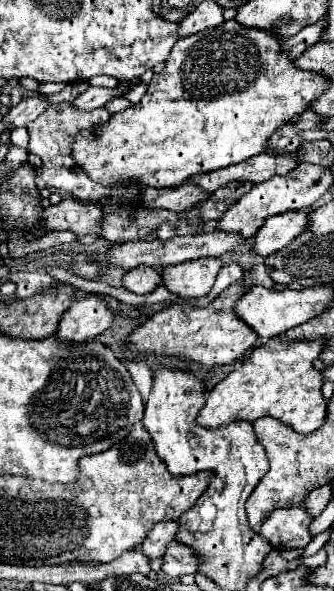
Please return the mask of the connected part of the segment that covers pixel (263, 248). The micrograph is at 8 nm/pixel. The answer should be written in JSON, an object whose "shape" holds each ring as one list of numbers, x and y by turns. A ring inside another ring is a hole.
{"shape":[[289,211,289,213,279,213,275,217,269,217,261,231,255,235,255,253,257,255,271,255,279,249,283,249,287,243,293,241,301,233,301,229,307,225,309,211]]}

